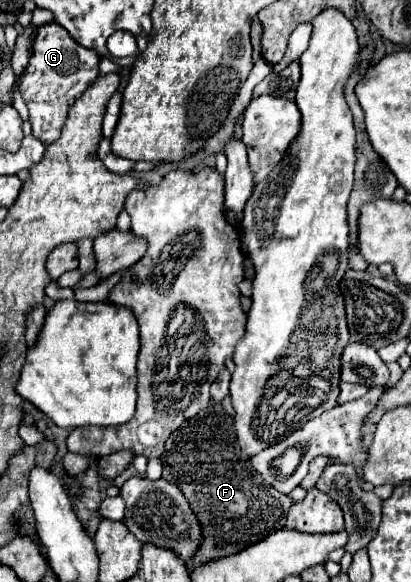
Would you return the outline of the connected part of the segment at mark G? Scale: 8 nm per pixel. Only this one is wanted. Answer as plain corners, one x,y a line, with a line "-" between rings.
48,23
38,27
32,45
30,63
20,75
20,83
18,83
20,95
30,111
32,135
36,139
48,145
56,139
56,135
60,135
68,107
90,87
90,83
96,81
98,63
100,63
98,53
78,45
70,37
70,33
58,23

